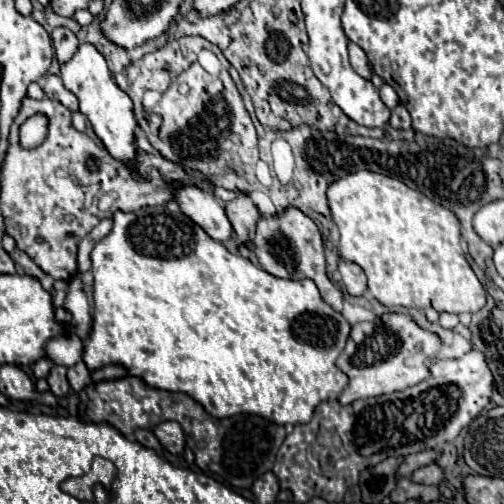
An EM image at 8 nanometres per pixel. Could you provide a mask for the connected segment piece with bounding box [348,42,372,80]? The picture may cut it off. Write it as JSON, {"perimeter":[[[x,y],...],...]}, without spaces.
{"perimeter":[[[350,42],[350,44],[348,44],[348,54],[350,54],[350,58],[352,58],[352,68],[354,68],[362,78],[368,80],[368,78],[372,76],[372,68],[370,68],[370,64],[368,64],[366,54],[362,52],[362,48],[358,48],[358,44]]]}

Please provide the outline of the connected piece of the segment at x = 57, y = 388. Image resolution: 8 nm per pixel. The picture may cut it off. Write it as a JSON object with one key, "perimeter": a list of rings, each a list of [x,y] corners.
{"perimeter":[[[54,366],[54,368],[50,370],[48,384],[50,384],[50,390],[52,390],[56,396],[66,396],[68,390],[70,390],[70,384],[68,384],[68,380],[66,380],[66,368],[64,368],[64,366]]]}

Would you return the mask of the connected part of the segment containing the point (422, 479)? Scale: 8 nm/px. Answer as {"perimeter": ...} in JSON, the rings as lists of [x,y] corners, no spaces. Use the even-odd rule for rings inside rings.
{"perimeter":[[[428,464],[424,468],[418,468],[410,478],[418,484],[440,484],[444,480],[442,470],[436,464]]]}

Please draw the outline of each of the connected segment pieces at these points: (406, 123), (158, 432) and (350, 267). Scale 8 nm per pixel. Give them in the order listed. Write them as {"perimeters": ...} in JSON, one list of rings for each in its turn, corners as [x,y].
{"perimeters":[[[[398,104],[398,106],[392,110],[390,126],[392,126],[392,128],[398,128],[398,130],[410,130],[410,128],[412,128],[412,126],[410,126],[410,114],[408,114],[408,110],[406,110],[402,104]]],[[[162,422],[154,428],[154,436],[160,440],[162,448],[166,448],[170,454],[182,454],[186,446],[186,436],[178,422]]],[[[340,260],[338,264],[338,272],[342,274],[342,282],[348,290],[348,294],[352,296],[362,296],[366,292],[366,274],[362,272],[362,268],[354,262],[348,260]]]]}

